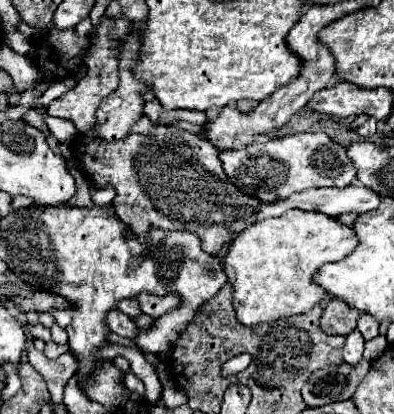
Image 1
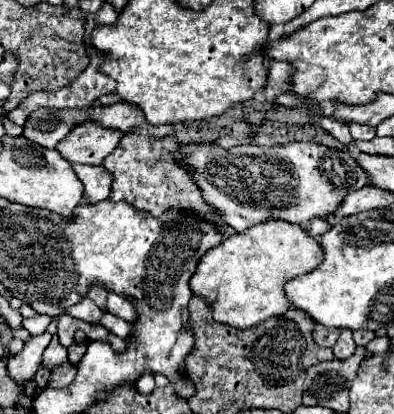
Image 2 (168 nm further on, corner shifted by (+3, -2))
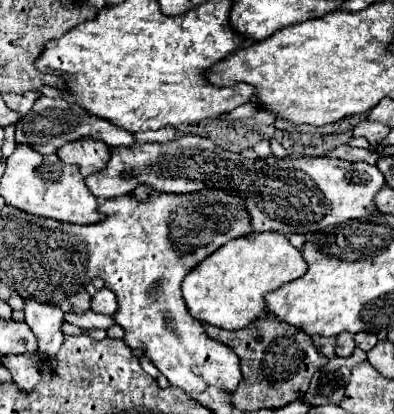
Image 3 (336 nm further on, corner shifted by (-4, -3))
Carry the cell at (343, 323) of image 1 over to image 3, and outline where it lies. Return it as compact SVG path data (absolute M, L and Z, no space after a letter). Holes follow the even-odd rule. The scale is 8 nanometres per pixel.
M311 336L315 348L327 356L327 358L333 358L335 356L335 338L325 338L325 336Z

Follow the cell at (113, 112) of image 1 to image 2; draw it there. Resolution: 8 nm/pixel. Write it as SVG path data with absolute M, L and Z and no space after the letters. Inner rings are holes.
M88 123L76 125L58 145L56 151L70 163L88 163L88 165L100 165L106 155L114 151L118 141L124 133L116 129L100 127L100 123Z

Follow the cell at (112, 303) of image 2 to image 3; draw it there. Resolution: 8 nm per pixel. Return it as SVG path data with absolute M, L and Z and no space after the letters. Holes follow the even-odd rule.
M101 288L95 296L91 296L91 310L99 312L99 314L109 314L113 316L117 310L117 298L111 290Z

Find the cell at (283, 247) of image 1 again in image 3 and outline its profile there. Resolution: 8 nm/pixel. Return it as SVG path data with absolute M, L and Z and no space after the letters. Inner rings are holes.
M253 232L223 244L219 252L213 252L197 264L191 274L183 278L181 292L187 310L195 320L225 330L237 330L249 326L265 312L263 296L267 292L273 292L305 272L307 262L301 252L289 244L287 236L279 232Z

